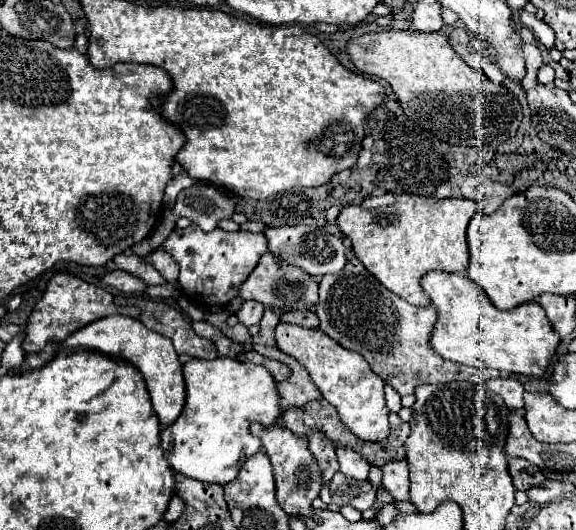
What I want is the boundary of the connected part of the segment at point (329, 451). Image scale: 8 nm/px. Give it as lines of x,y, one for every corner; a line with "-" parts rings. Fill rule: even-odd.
311,434
311,438
309,438
309,450
315,456
315,460
319,464
319,470
321,470
321,476
323,476
323,488
319,492
319,498
321,500
331,500
329,480
339,470
335,448
331,446
331,442
327,438
323,438
323,434

